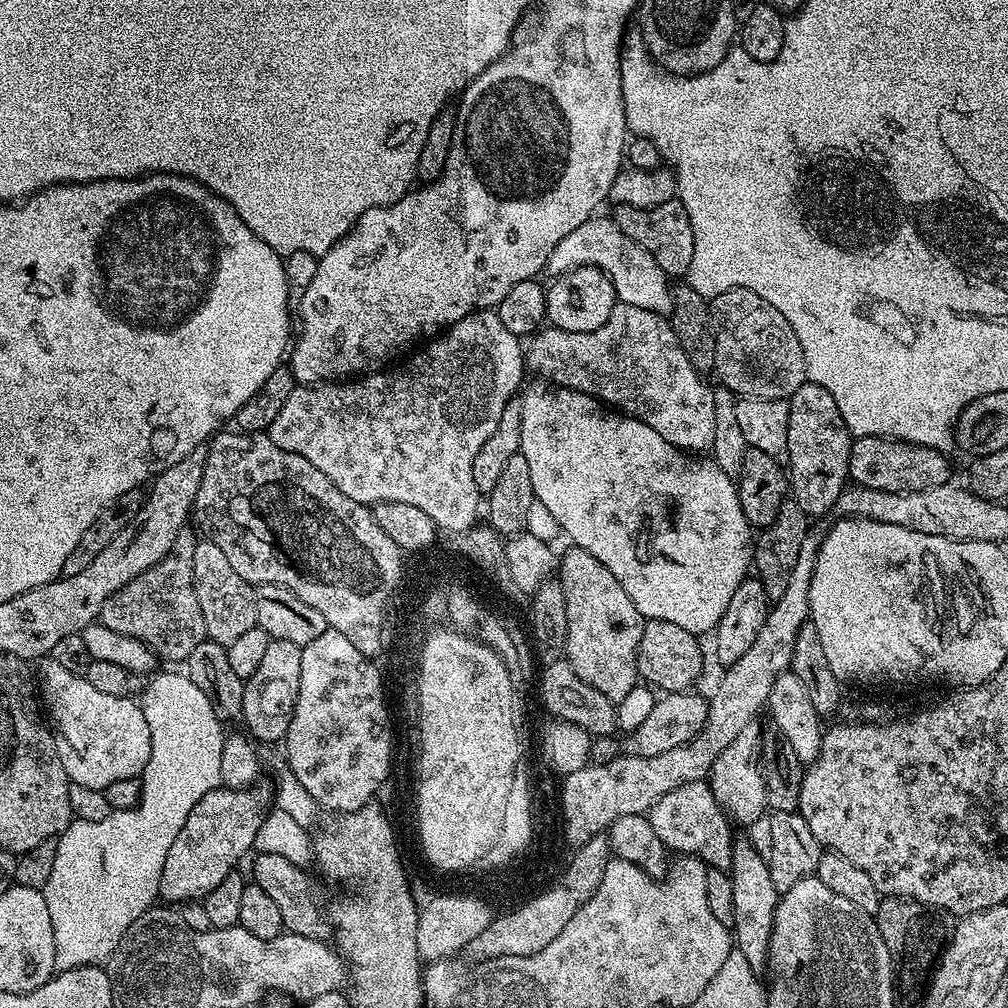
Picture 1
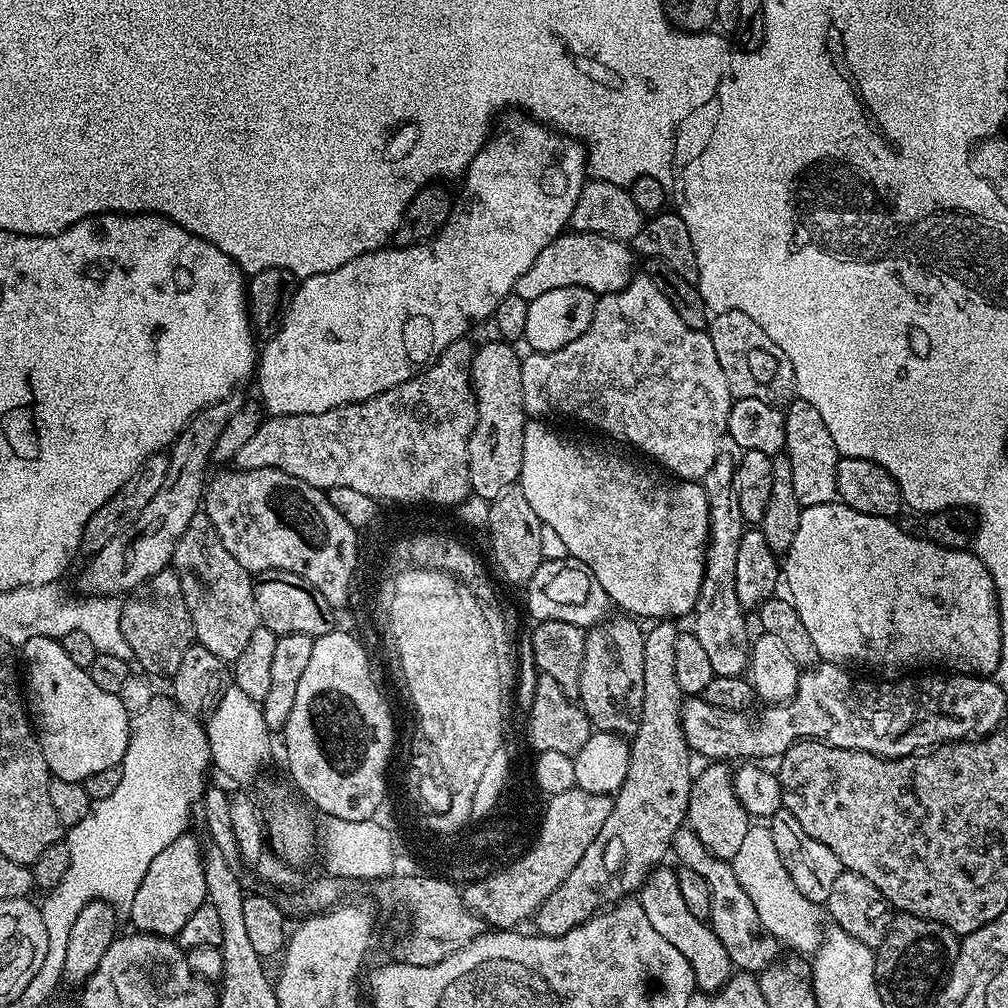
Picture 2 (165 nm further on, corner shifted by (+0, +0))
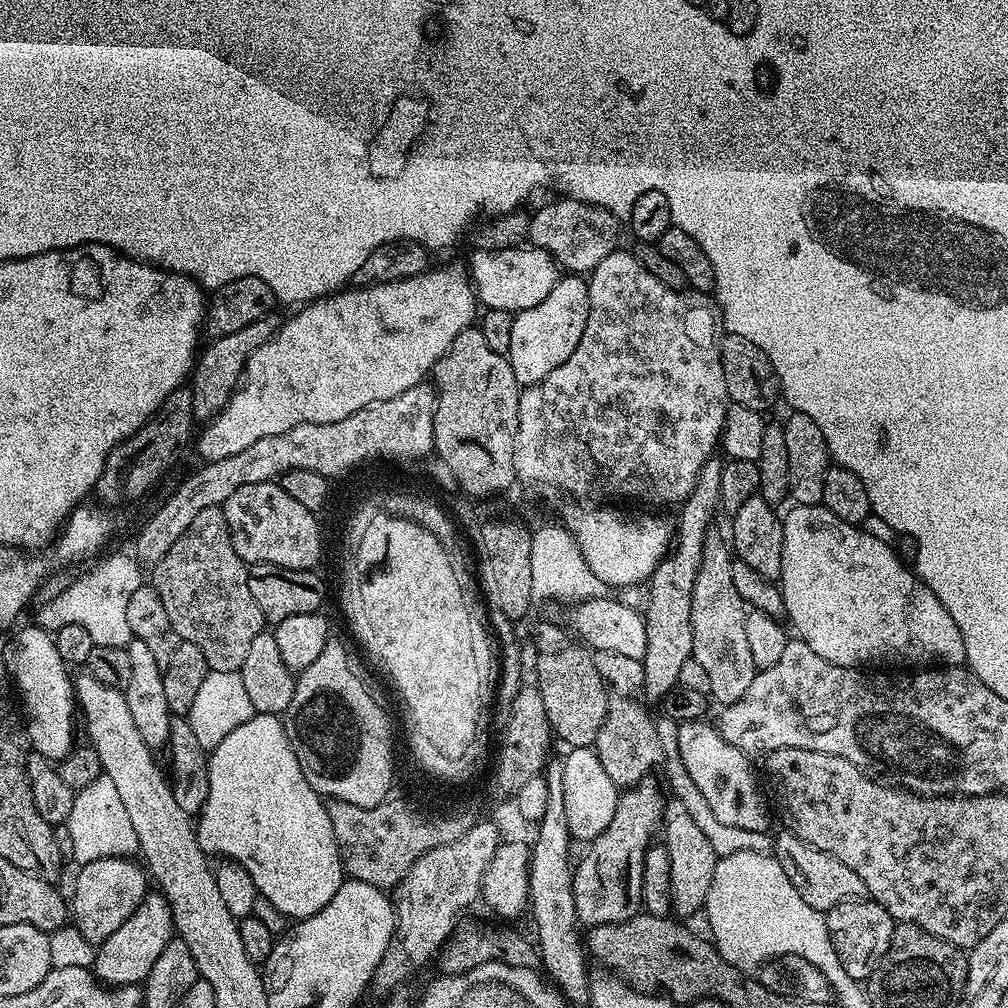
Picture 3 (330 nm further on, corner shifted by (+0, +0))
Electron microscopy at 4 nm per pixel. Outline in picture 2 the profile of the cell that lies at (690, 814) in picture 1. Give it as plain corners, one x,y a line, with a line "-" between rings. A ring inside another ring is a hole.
687,826
679,828
674,834
670,852
681,860
679,863
683,867
698,870
698,874
706,878
706,886
710,886
710,918
707,923
712,925
714,934
718,934
718,942
726,946
726,954
730,954
733,969
759,974
777,963
779,956
776,955
782,951
782,945
762,926
758,910
754,910
750,894
742,890
742,882
738,882
738,874
734,874
731,863
717,860
698,838
698,834
694,834

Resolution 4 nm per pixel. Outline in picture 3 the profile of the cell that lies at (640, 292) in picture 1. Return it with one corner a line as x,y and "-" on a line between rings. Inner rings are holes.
496,246
493,252
476,252
472,256
470,279
477,301
485,309
506,310
518,313
530,310
554,290
562,275
562,269
546,250
523,246

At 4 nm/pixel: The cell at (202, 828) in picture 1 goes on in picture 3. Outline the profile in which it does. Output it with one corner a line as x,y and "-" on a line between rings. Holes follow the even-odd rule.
158,890
149,891
142,898
138,910
103,940
95,949
96,963
94,975
97,980
108,986
140,986
150,974
150,966
158,959
158,954
166,950
168,943
174,939
172,911
166,898

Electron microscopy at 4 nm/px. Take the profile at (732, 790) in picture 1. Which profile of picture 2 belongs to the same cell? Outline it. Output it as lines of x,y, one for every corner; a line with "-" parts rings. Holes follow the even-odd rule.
708,762
703,766
705,768
701,772
699,769
692,781
686,824
694,834
698,834
698,838
717,860
731,862
746,838
750,817
742,802
738,802
738,794
732,785
733,769
724,762

